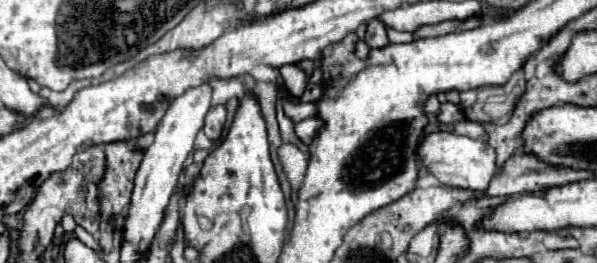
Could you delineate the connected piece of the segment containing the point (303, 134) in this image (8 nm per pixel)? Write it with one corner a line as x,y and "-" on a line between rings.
306,118
306,120
302,120
302,122
296,124
296,136
298,136
304,144
310,144
320,126
322,126
322,122
320,122
318,118

